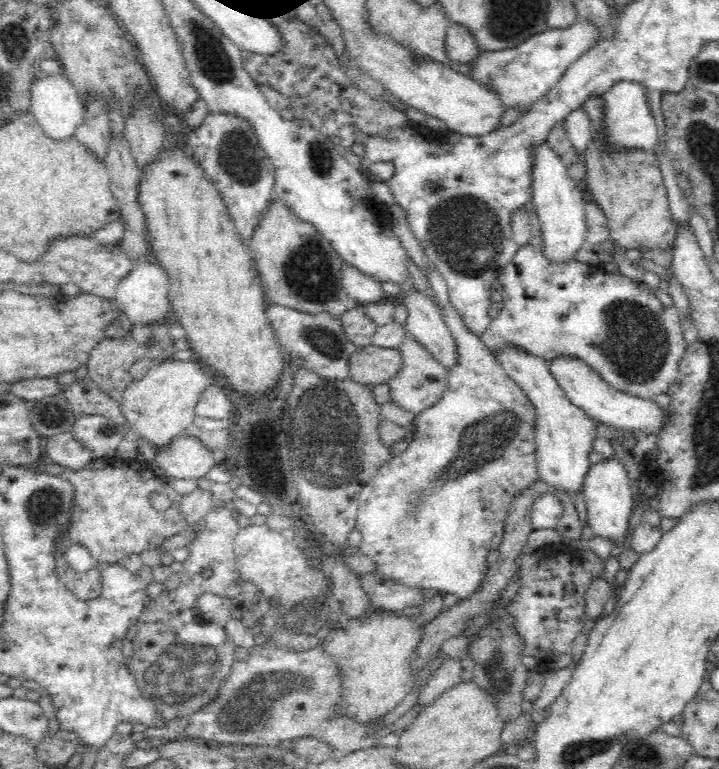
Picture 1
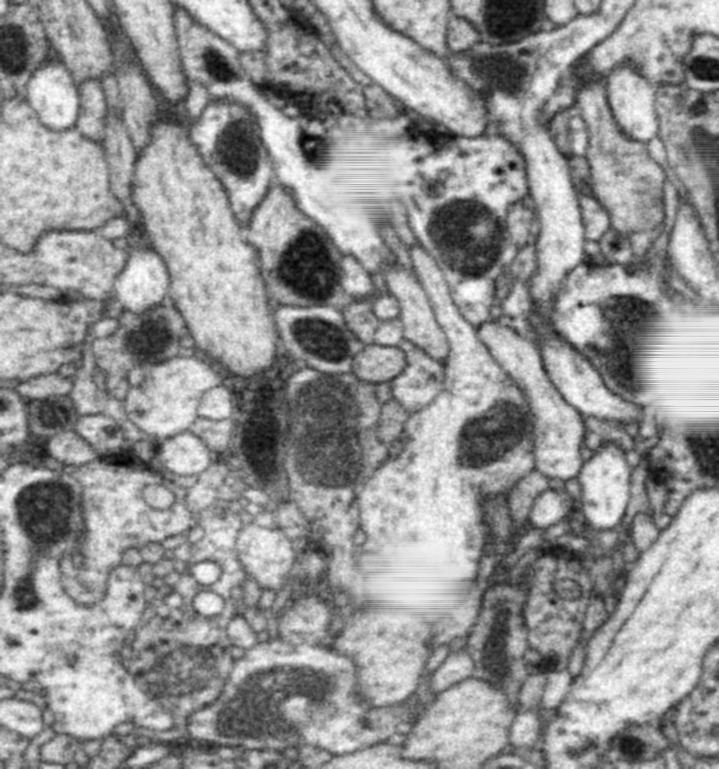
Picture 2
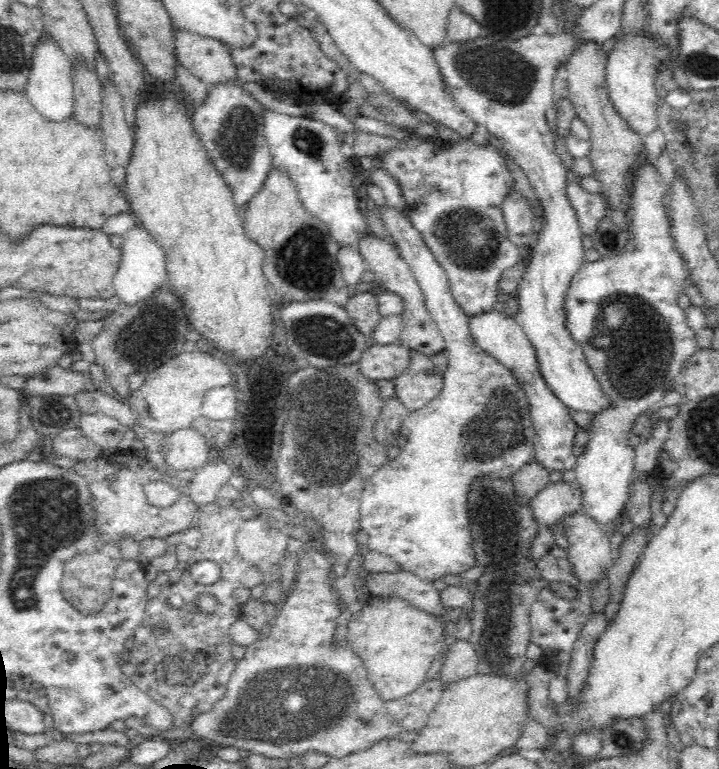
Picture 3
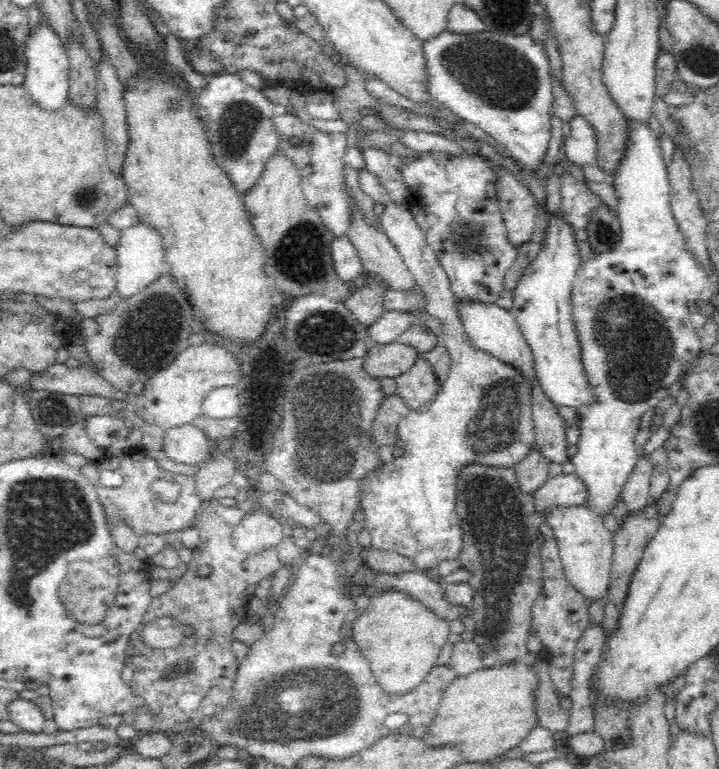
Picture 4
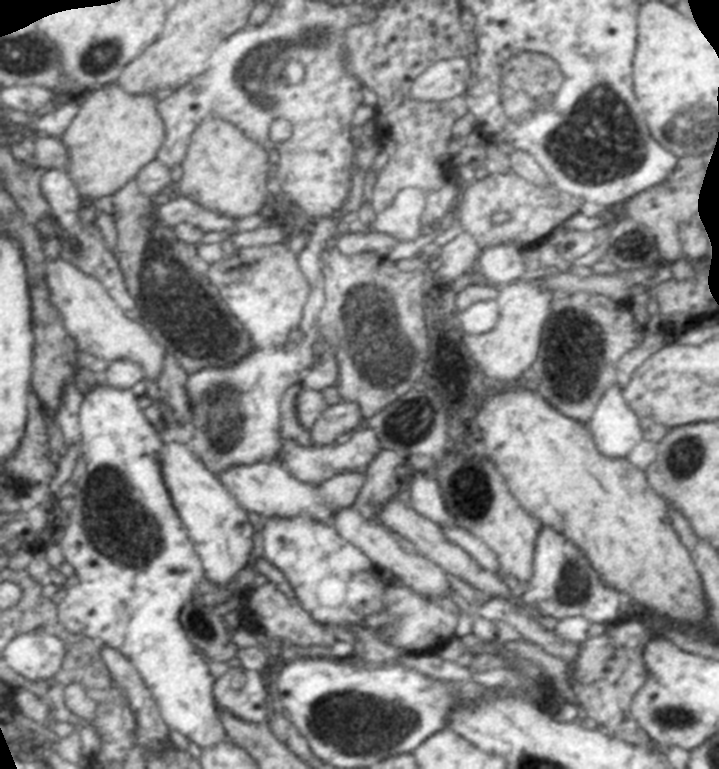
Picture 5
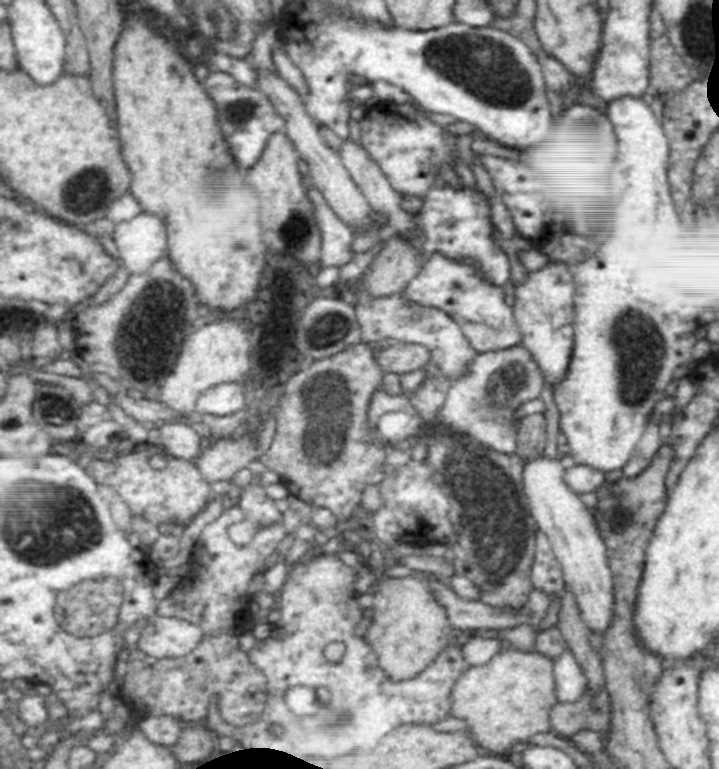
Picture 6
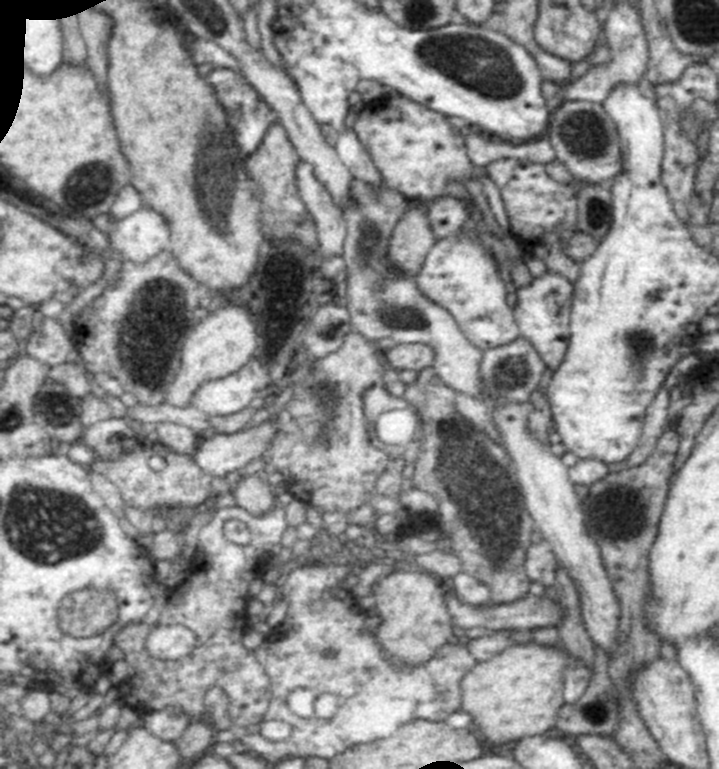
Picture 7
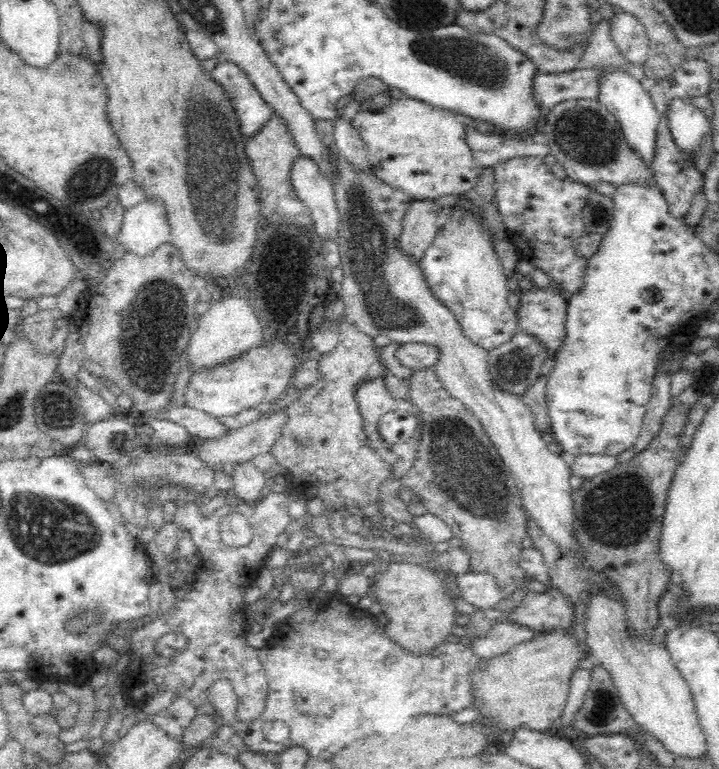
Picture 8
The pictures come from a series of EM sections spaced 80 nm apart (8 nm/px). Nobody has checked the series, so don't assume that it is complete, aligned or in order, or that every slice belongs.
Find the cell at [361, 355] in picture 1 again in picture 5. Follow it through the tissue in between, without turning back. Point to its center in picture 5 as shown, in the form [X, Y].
[337, 419]

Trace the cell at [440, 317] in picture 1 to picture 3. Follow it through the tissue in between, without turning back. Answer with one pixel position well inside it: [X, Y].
[420, 333]

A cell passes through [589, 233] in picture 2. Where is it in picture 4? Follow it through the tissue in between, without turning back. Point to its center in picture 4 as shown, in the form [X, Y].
[579, 203]

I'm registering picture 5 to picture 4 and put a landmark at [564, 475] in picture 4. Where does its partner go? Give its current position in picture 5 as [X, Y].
[136, 378]

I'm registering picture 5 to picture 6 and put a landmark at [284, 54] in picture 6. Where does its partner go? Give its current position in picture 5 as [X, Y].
[554, 662]

